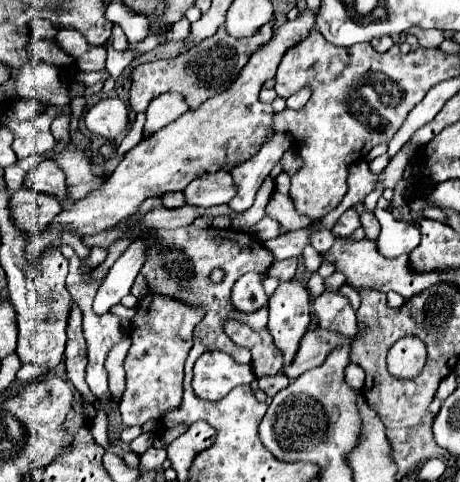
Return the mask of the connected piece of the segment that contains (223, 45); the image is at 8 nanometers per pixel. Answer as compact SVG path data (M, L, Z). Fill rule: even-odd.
M273 22L265 24L259 30L257 38L247 38L247 40L229 38L229 34L225 34L225 28L221 26L211 38L205 38L203 42L199 42L197 46L189 48L183 54L177 54L175 58L155 60L155 62L137 66L133 70L133 86L131 86L131 100L129 100L131 110L135 114L145 112L149 102L165 92L181 94L183 100L187 102L189 110L199 108L205 100L225 92L231 86L231 82L239 76L239 72L249 62L253 52L257 52L263 44L267 44L271 40L271 36L273 36L271 26L273 26Z

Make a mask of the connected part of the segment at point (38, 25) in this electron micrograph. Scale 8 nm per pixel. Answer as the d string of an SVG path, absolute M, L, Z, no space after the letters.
M35 18L31 22L31 30L35 36L41 36L41 38L47 38L51 42L57 42L55 34L57 34L57 28L49 22L49 20L43 20L43 18Z

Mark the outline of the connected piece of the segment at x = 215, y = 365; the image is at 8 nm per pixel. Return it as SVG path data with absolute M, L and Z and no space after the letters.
M213 350L199 356L193 370L193 390L203 400L221 400L235 386L255 380L251 364L237 364L229 354Z

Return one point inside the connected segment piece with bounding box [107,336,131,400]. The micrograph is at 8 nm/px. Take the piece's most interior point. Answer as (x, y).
(115, 361)

